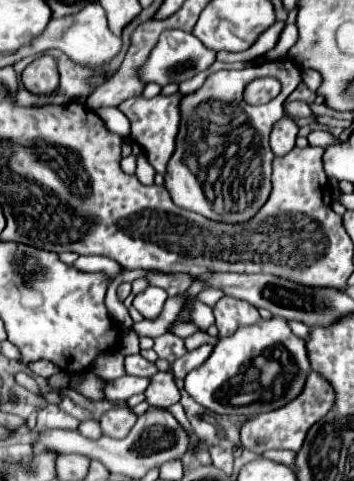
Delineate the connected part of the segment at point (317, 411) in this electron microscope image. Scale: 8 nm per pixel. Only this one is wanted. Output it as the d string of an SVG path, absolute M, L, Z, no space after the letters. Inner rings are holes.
M312 370L302 394L296 400L292 400L290 404L286 404L280 410L260 414L242 426L242 434L240 434L242 446L252 452L258 452L258 454L264 454L266 450L274 450L274 448L298 452L308 434L308 428L312 428L312 424L322 420L322 416L326 416L332 410L334 398L336 398L336 392L332 392L332 386L328 384L328 380L324 380L318 372Z

